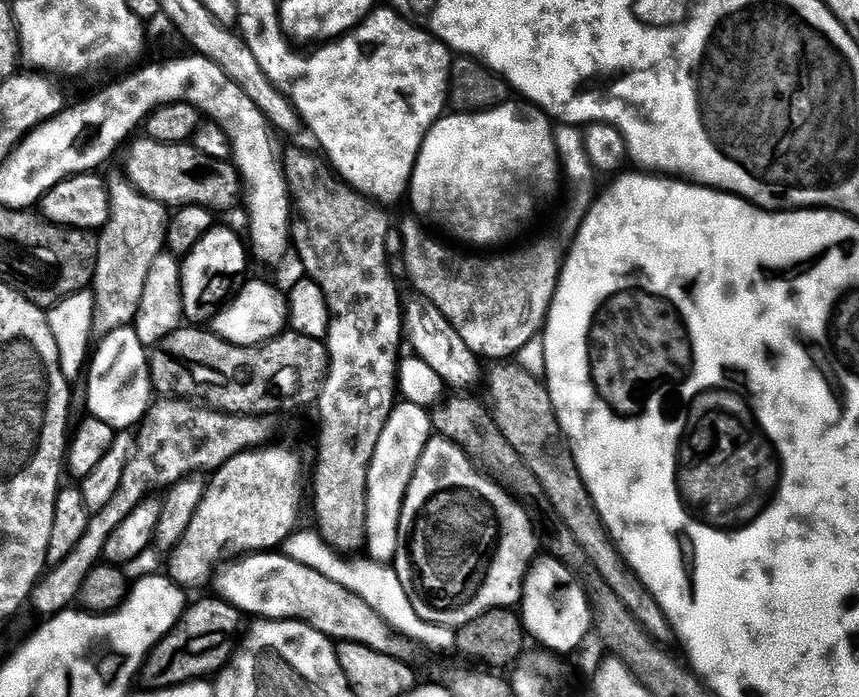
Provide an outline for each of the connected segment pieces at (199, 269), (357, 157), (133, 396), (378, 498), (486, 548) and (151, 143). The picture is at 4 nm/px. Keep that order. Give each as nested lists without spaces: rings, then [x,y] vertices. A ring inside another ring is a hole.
[[[214,226],[196,243],[192,251],[183,257],[182,296],[184,315],[192,322],[208,322],[218,309],[227,304],[246,283],[250,252],[245,241],[228,228]]]
[[[383,6],[377,7],[375,10],[369,12],[368,17],[362,21],[361,24],[356,25],[355,28],[352,29],[350,32],[345,32],[343,36],[325,43],[323,46],[317,47],[320,48],[317,50],[316,53],[313,54],[311,57],[310,55],[307,59],[304,59],[301,63],[298,64],[298,72],[295,78],[284,78],[279,81],[278,88],[280,92],[284,94],[291,101],[293,107],[296,108],[296,113],[304,120],[304,126],[308,129],[308,131],[313,132],[316,135],[316,142],[317,145],[322,149],[324,147],[323,155],[327,157],[330,161],[331,167],[334,169],[336,167],[336,172],[338,175],[341,176],[342,179],[345,180],[346,183],[349,184],[350,187],[356,188],[352,189],[355,190],[359,195],[368,197],[369,201],[372,202],[381,202],[383,205],[390,204],[394,200],[400,200],[403,198],[405,199],[406,193],[409,191],[411,182],[412,182],[412,171],[414,170],[414,166],[416,165],[416,159],[418,158],[418,154],[420,153],[420,147],[424,144],[424,139],[426,138],[426,134],[429,130],[435,126],[437,120],[441,119],[445,115],[446,109],[449,107],[448,102],[448,79],[450,78],[450,70],[452,69],[452,61],[454,59],[453,53],[450,51],[447,44],[443,44],[441,40],[436,39],[435,36],[432,35],[431,32],[425,30],[419,23],[413,22],[411,19],[405,18],[401,13],[397,12],[395,8],[391,6]]]
[[[135,327],[114,330],[95,345],[86,368],[87,380],[89,413],[95,419],[117,430],[135,429],[135,424],[145,419],[154,403],[152,370],[149,349],[138,338]]]
[[[400,402],[392,409],[390,418],[382,430],[382,438],[378,438],[378,450],[374,450],[372,465],[368,471],[366,514],[366,552],[369,552],[367,555],[378,564],[391,565],[395,561],[396,551],[400,545],[398,526],[402,518],[404,495],[414,478],[418,458],[422,458],[422,450],[426,450],[433,435],[429,409],[422,405]]]
[[[467,479],[462,484],[451,483],[436,487],[423,504],[417,508],[411,527],[408,527],[408,564],[412,571],[412,584],[416,584],[416,592],[420,592],[420,600],[428,604],[435,612],[453,610],[456,604],[464,605],[468,596],[476,592],[476,584],[480,584],[480,576],[484,576],[484,564],[488,564],[488,552],[492,552],[492,536],[496,536],[496,516],[492,516],[492,508],[472,492],[472,483]]]
[[[141,138],[133,139],[127,145],[128,157],[124,160],[123,175],[128,183],[133,184],[143,196],[148,196],[151,200],[157,200],[159,204],[175,210],[182,208],[186,204],[198,204],[204,208],[219,210],[219,208],[232,208],[242,196],[242,181],[239,172],[236,171],[235,164],[228,160],[219,160],[210,158],[202,154],[197,148],[192,147],[191,143],[187,144],[163,144],[157,140]]]

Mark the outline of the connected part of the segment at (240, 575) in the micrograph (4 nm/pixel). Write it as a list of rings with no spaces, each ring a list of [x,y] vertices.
[[[248,554],[243,558],[233,559],[215,573],[215,584],[217,590],[220,591],[217,593],[223,599],[249,617],[261,620],[301,620],[333,642],[349,640],[358,642],[362,646],[370,646],[379,652],[390,654],[395,651],[394,640],[398,638],[397,633],[362,598],[355,596],[350,590],[331,581],[330,578],[323,577],[310,566],[300,565],[283,554]]]

